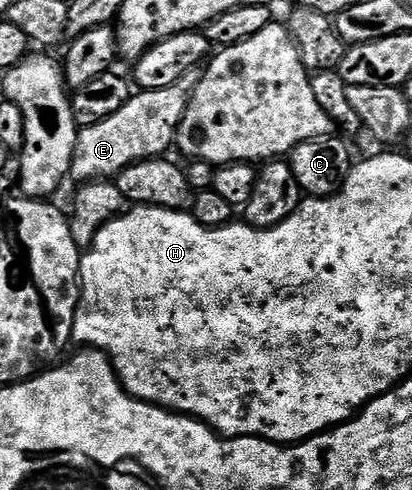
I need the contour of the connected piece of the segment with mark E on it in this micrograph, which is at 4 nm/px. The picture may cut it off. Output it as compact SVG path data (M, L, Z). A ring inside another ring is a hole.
M202 66L194 67L165 89L132 94L130 101L121 105L113 117L105 117L105 121L97 121L97 125L79 128L70 178L78 181L111 181L129 165L166 156L167 150L175 147L175 134L181 125L181 117L185 117L191 93L197 89L203 73Z

